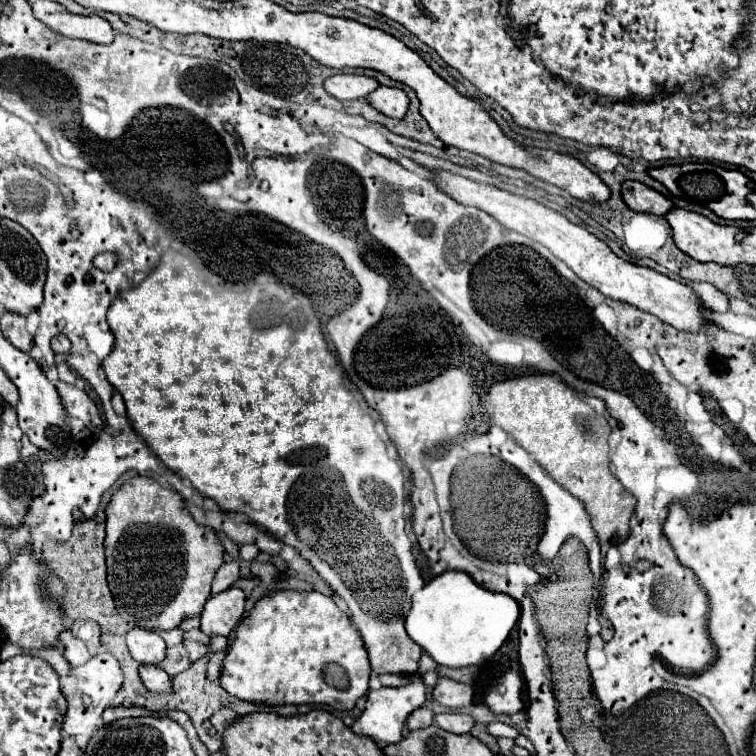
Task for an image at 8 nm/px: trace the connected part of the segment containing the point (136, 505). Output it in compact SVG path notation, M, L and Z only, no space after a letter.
M133 477L113 493L107 509L107 581L119 615L133 627L149 631L175 629L181 621L199 617L205 601L211 597L211 581L223 565L223 545L215 531L195 523L183 497L149 477Z

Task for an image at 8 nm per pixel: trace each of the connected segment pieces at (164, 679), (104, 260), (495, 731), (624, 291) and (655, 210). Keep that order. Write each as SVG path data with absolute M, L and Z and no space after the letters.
M141 665L139 667L139 675L143 685L149 691L157 691L157 693L167 693L171 689L171 677L157 665Z
M99 253L95 259L93 259L93 265L103 269L103 271L111 271L117 263L117 257L113 253Z
M501 722L490 723L487 726L487 730L491 735L493 735L496 738L504 737L515 739L519 735L519 732L515 727Z
M433 171L435 183L441 191L449 193L453 199L457 199L463 205L473 205L489 215L493 215L499 223L503 223L507 229L513 229L541 245L545 245L555 257L565 261L585 283L599 289L605 297L619 299L625 303L635 305L641 311L647 311L661 321L683 329L683 331L699 331L701 325L707 321L701 315L701 301L693 293L689 285L683 285L681 281L673 281L667 275L661 275L649 267L633 265L621 257L617 257L601 239L591 235L587 229L567 221L561 213L533 201L521 195L513 195L507 191L501 191L493 185L475 183L471 179L447 173L447 171Z
M623 181L621 193L623 193L627 207L639 213L651 213L651 215L665 217L667 211L671 211L673 207L673 203L667 197L663 197L659 191L639 181Z

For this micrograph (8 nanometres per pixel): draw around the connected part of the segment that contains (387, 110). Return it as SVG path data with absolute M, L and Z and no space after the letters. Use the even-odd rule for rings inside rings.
M381 85L373 93L369 93L365 99L371 107L375 107L377 111L381 111L383 115L393 117L393 119L405 117L407 109L409 109L407 93L397 87L383 87Z

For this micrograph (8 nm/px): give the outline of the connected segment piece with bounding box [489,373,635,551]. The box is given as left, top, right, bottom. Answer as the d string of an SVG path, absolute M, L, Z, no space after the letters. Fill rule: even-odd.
M525 375L525 377L515 377L507 381L499 381L489 389L489 403L493 409L493 421L505 429L525 451L535 455L539 465L563 487L567 489L573 497L577 497L583 505L585 511L591 517L591 525L597 531L601 549L607 551L611 545L617 545L629 535L629 519L633 515L635 507L635 497L623 489L619 479L611 473L609 469L609 433L611 427L603 415L599 415L591 405L583 403L577 393L567 387L561 377L557 375Z

